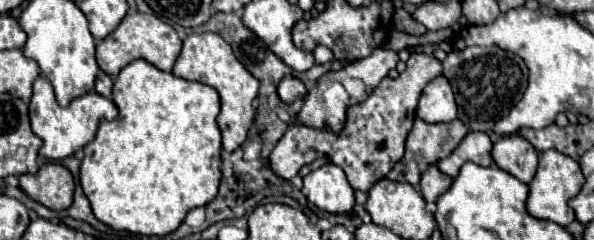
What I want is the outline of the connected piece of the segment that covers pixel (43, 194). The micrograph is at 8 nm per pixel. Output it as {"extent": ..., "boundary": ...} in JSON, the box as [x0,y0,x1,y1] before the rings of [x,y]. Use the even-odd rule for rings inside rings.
{"extent":[19,162,73,210],"boundary":[[[55,162],[43,164],[37,174],[19,176],[19,186],[33,200],[41,202],[51,210],[67,210],[73,204],[73,174],[65,166]]]}

